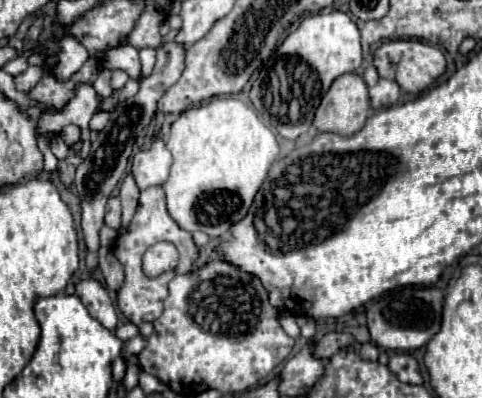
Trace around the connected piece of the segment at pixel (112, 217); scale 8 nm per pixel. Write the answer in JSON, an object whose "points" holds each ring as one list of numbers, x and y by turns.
{"points":[[112,195,106,203,106,225,112,229,120,229,120,217,122,217,122,205,116,195]]}

